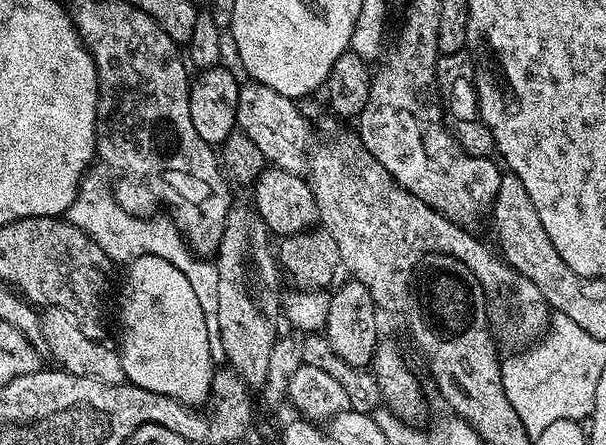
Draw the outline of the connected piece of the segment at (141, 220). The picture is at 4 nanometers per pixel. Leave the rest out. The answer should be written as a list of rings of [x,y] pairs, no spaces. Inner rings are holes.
[[[90,168],[81,177],[81,183],[77,189],[75,200],[67,211],[67,221],[75,228],[87,232],[103,252],[115,264],[128,264],[134,262],[139,256],[163,256],[163,260],[171,260],[183,276],[191,283],[191,289],[195,297],[199,299],[199,305],[203,308],[203,316],[207,320],[207,340],[209,351],[214,363],[225,362],[223,344],[219,336],[219,272],[212,261],[193,253],[189,243],[185,241],[181,231],[173,219],[168,216],[138,216],[129,214],[117,202],[114,183],[111,175],[104,168]]]

